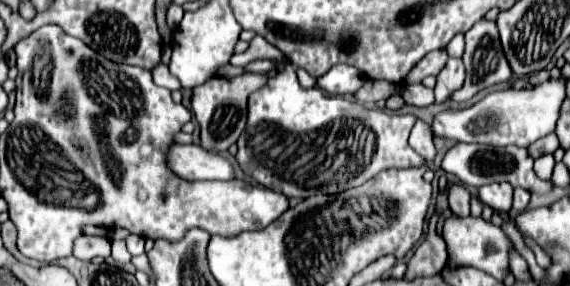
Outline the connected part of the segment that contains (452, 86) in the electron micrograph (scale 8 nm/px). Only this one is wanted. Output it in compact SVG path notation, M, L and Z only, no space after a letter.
M450 58L446 62L446 66L442 68L442 72L438 74L438 82L436 82L436 88L434 88L436 104L450 100L452 92L460 90L462 84L464 84L464 64L462 64L460 58Z

